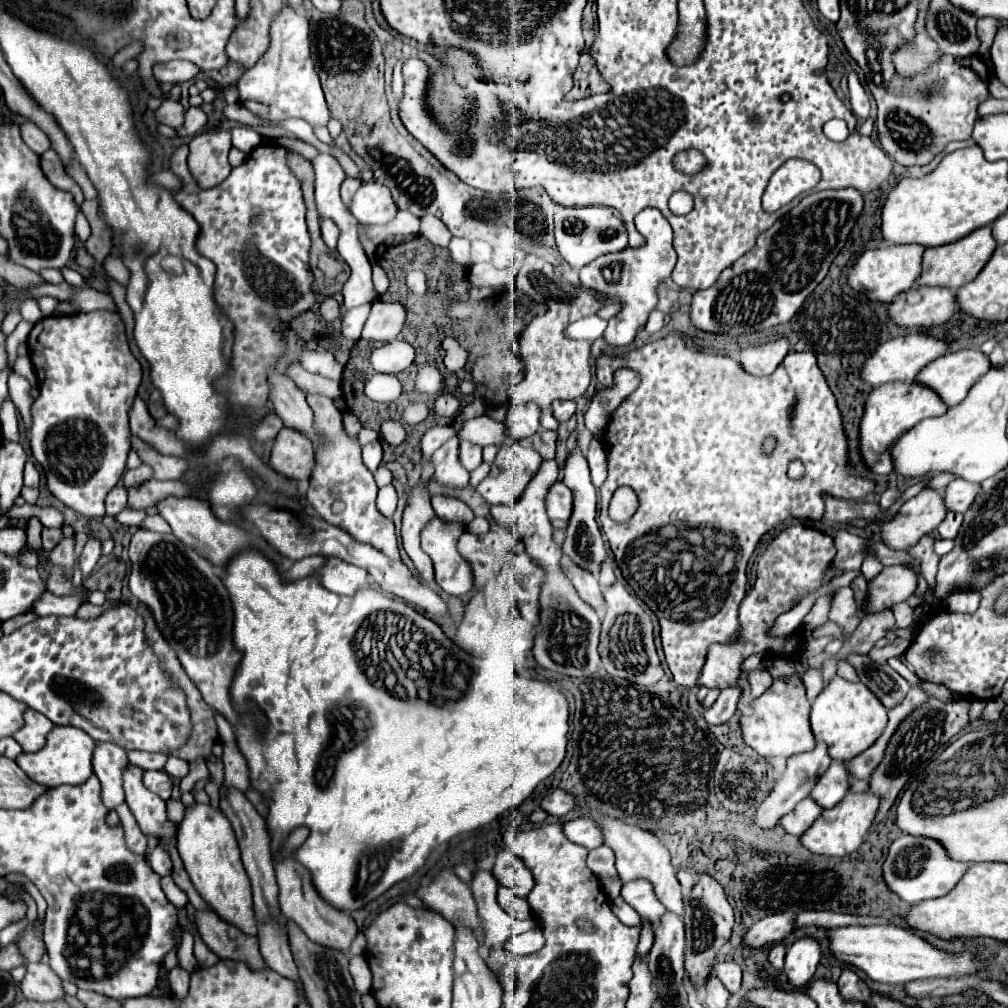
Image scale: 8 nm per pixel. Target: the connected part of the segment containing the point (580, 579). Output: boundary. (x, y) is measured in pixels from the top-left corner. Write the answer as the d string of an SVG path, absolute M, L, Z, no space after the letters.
M571 565L567 569L567 577L571 579L571 583L577 589L579 597L585 603L589 603L599 615L603 615L603 611L605 611L605 597L603 597L599 581L589 571L585 571L585 569L577 567L577 565Z

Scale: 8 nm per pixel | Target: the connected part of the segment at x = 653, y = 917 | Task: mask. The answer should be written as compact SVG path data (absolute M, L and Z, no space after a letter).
M635 879L635 881L623 883L621 897L625 899L625 903L629 903L641 915L641 919L649 919L649 921L653 921L653 925L657 925L659 917L665 913L665 907L653 895L653 887L649 887L649 883L645 883L645 879Z

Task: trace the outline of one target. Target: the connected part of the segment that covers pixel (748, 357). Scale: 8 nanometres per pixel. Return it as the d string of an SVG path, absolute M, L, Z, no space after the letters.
M779 337L775 341L767 341L767 343L743 349L737 355L737 359L753 375L771 375L777 369L777 365L783 361L783 357L789 353L789 349L791 349L789 339Z

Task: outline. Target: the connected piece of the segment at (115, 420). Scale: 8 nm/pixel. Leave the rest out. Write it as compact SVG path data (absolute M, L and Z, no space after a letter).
M91 311L45 317L27 337L39 397L31 405L31 451L45 469L49 491L87 519L105 515L105 495L125 471L129 441L127 411L141 383L141 365L131 355L119 313Z

